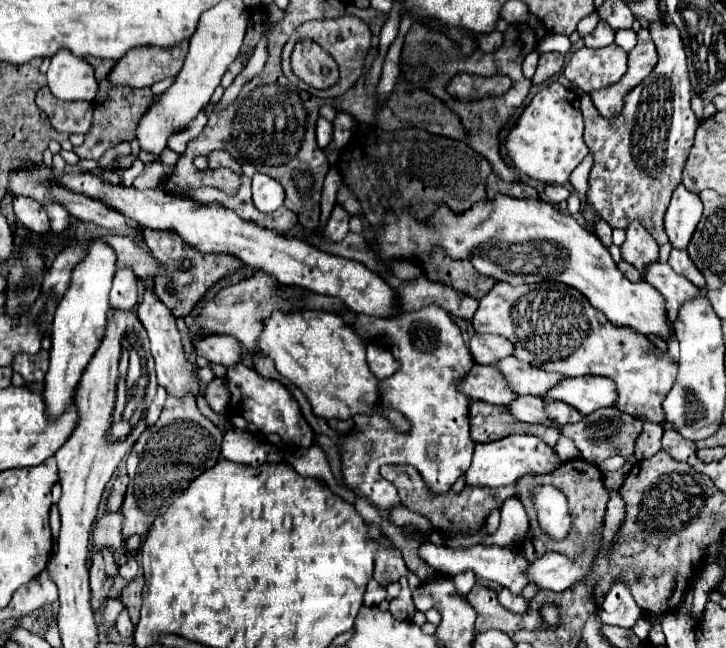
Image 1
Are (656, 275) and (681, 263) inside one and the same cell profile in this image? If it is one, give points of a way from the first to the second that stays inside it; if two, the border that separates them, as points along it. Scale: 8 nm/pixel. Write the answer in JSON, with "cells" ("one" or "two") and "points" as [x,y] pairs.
{"cells":"two","points":[[668,263],[676,273],[683,275],[699,288]]}

